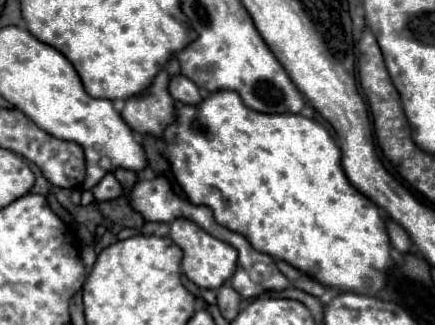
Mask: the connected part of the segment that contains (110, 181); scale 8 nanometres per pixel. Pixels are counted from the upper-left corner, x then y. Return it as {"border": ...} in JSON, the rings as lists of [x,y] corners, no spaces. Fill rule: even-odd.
{"border":[[[107,173],[101,179],[101,183],[93,187],[93,195],[95,195],[97,201],[111,201],[111,199],[117,199],[121,193],[123,193],[123,187],[113,177],[113,173]]]}

